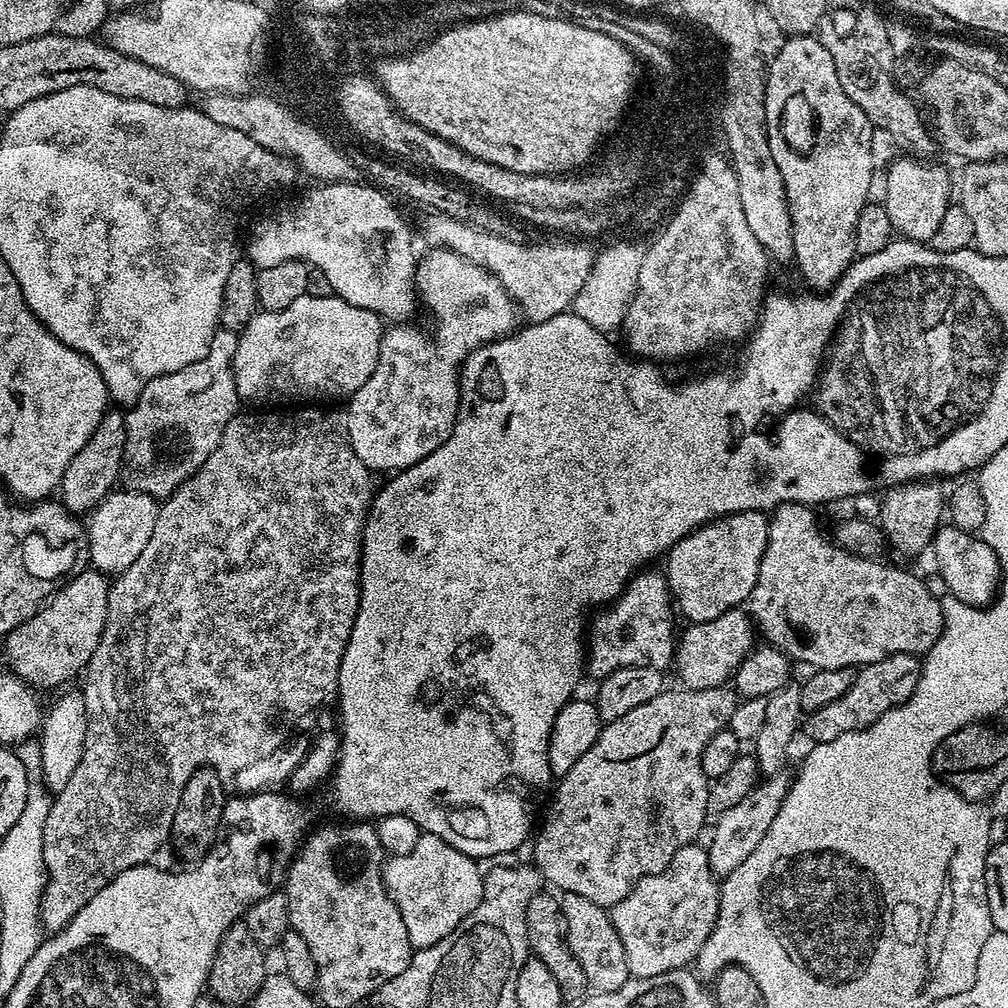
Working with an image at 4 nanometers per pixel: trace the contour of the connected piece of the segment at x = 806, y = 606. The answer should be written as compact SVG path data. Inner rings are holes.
M782 503L775 507L774 511L767 517L768 531L772 533L772 548L766 546L765 552L768 554L768 560L761 558L761 564L764 565L764 580L772 580L772 588L776 588L776 600L784 600L788 604L788 616L796 620L796 624L804 624L802 629L808 629L808 632L816 632L816 648L820 648L820 660L824 664L841 664L843 668L852 668L853 666L863 666L873 664L874 661L882 659L889 652L911 652L919 653L920 646L924 643L931 645L934 642L934 628L944 626L944 618L941 615L942 604L939 599L933 598L925 588L923 583L918 584L914 577L904 568L895 568L892 564L887 564L883 558L862 557L858 553L848 552L840 544L829 541L820 533L820 528L816 525L816 516L811 507L806 503Z

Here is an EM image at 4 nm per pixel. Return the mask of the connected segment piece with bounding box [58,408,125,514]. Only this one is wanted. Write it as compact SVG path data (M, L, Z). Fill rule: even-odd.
M107 409L94 434L87 444L71 458L60 479L58 498L69 512L78 514L85 511L84 513L87 513L109 495L119 475L124 446L124 412L121 409Z

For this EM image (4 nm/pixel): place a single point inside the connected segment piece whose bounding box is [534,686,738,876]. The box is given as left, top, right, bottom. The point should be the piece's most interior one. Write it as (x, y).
(643, 774)

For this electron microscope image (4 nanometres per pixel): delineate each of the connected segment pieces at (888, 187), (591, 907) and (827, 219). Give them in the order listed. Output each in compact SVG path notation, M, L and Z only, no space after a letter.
M896 158L884 180L882 203L897 233L902 232L900 234L917 242L928 242L950 206L948 172L940 164L923 164L922 161L920 158Z
M573 895L563 901L562 923L564 943L578 966L582 966L582 974L586 974L586 982L592 992L618 990L618 986L630 979L626 950L623 949L619 935L609 919L609 913L603 907Z
M789 35L788 41L776 52L776 57L766 64L766 79L764 81L764 123L768 125L768 145L770 154L782 174L782 182L786 190L788 199L788 209L792 219L792 233L794 234L794 264L800 267L800 276L809 284L807 286L812 290L828 290L839 280L836 272L844 275L840 268L846 270L844 260L848 259L848 244L856 244L856 240L848 240L848 236L856 236L856 225L852 223L852 200L844 200L844 184L848 184L848 172L852 172L852 160L856 160L856 152L865 147L868 141L868 132L870 133L870 121L867 111L852 101L853 97L845 88L845 81L835 74L835 66L830 51L823 45L820 39L815 35Z

